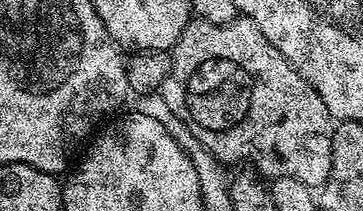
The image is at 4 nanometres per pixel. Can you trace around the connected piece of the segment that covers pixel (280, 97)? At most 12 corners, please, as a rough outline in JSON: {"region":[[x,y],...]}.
{"region":[[245,16],[192,19],[161,94],[212,154],[329,179],[337,124]]}

